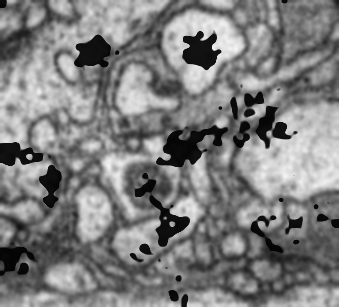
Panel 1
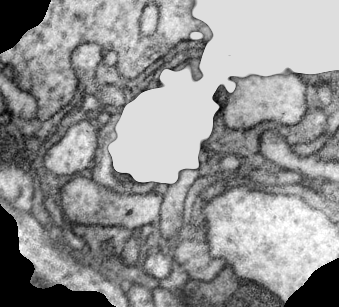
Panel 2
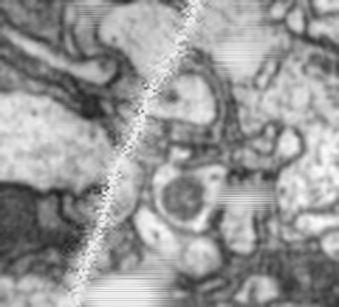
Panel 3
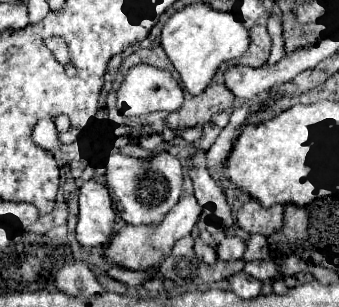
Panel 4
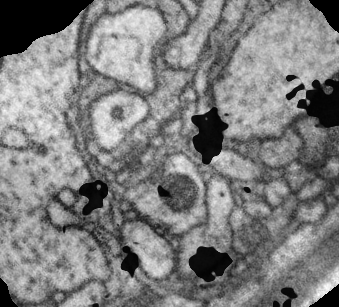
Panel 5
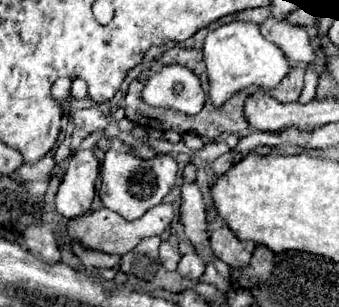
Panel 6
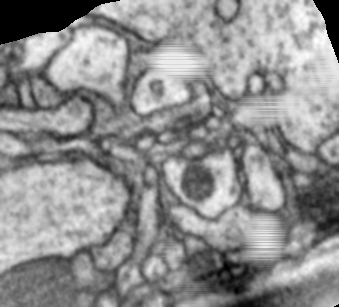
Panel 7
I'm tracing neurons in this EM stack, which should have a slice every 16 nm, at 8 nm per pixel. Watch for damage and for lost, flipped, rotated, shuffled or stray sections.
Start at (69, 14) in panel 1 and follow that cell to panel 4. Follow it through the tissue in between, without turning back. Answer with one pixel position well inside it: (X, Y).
(55, 0)

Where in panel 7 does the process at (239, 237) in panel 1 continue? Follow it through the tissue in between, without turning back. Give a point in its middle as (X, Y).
(153, 269)

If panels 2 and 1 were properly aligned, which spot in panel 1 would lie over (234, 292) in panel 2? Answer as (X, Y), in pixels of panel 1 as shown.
(309, 217)

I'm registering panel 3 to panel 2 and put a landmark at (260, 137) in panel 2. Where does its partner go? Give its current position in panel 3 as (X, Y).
(116, 72)

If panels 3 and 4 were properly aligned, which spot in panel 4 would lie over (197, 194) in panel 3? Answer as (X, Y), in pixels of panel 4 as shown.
(136, 184)

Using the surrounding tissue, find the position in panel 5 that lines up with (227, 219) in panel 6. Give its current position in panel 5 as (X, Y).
(255, 137)

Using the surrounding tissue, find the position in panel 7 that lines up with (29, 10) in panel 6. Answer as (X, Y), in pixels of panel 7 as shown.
(301, 2)

